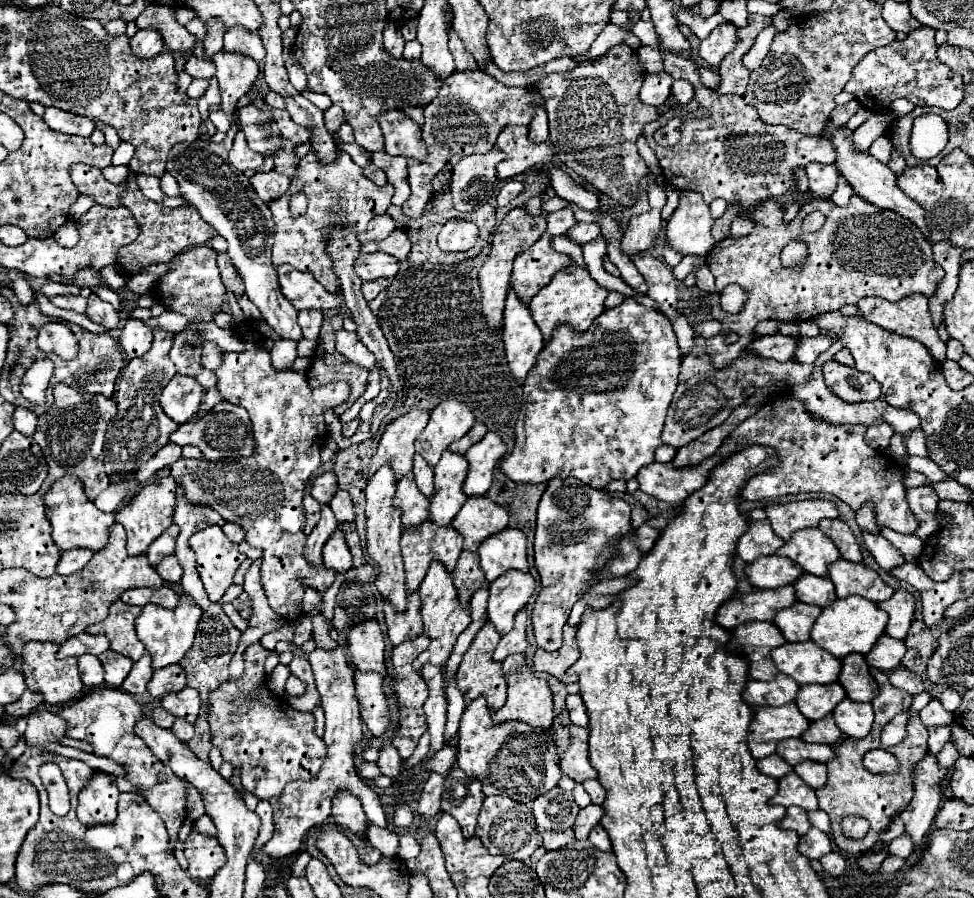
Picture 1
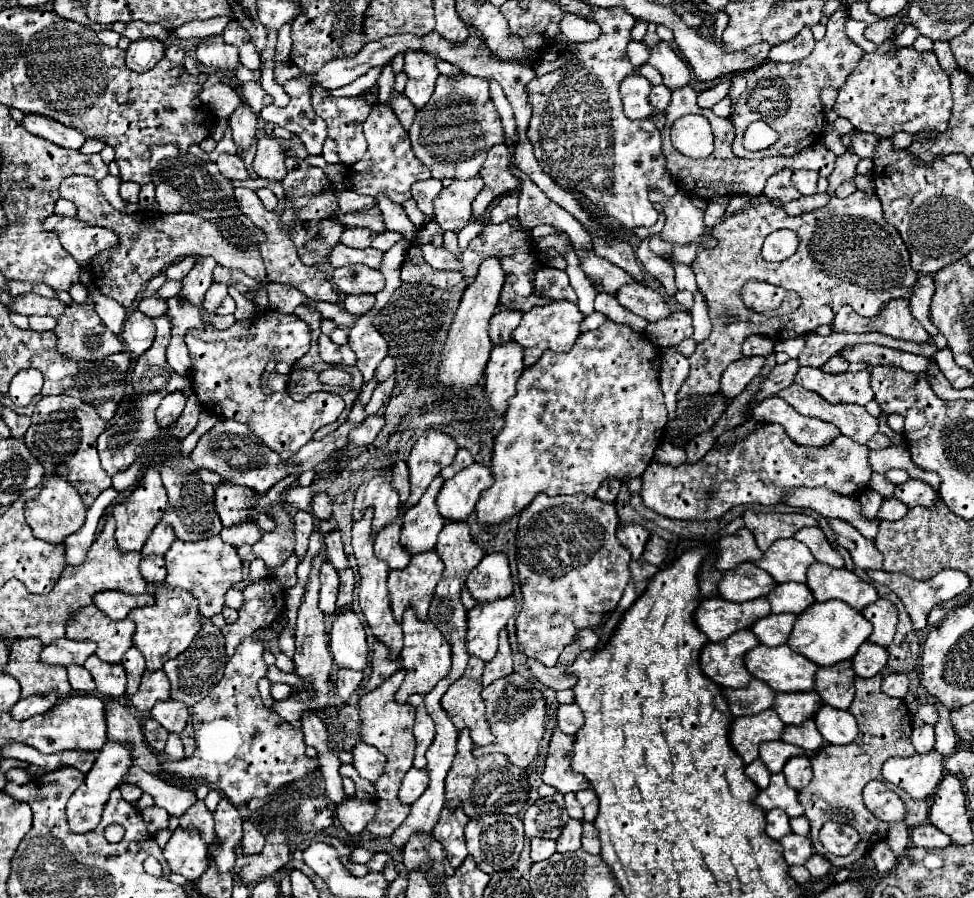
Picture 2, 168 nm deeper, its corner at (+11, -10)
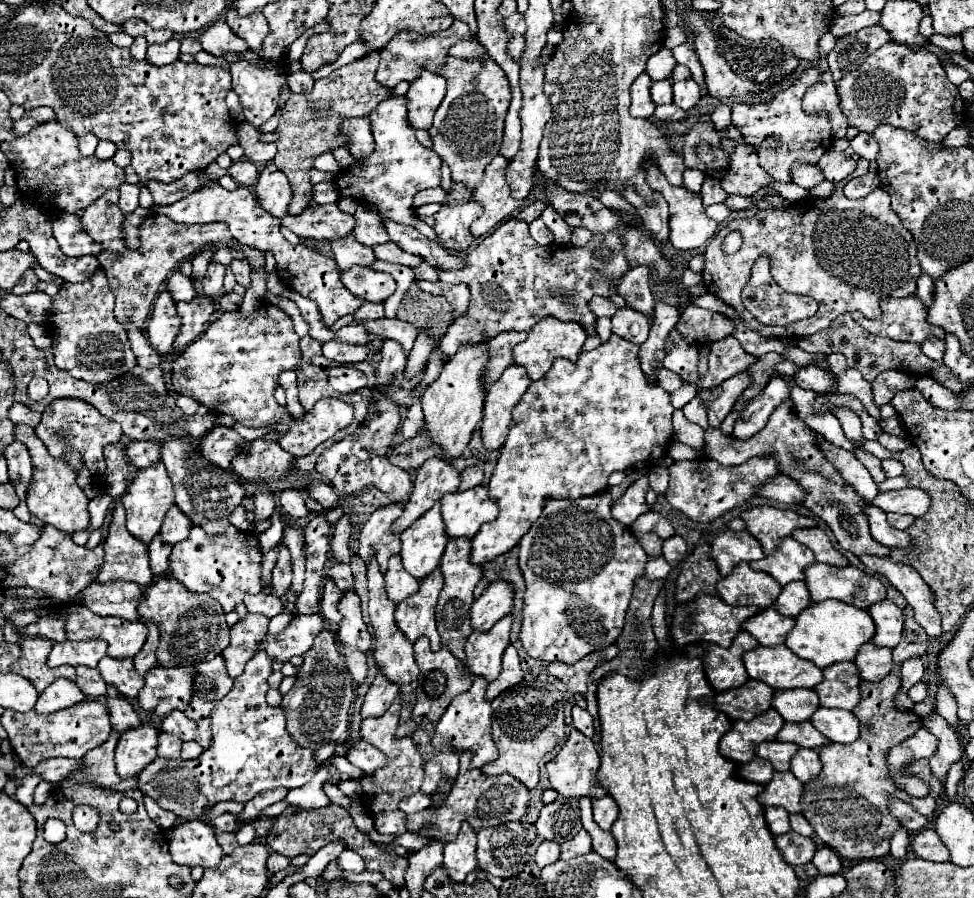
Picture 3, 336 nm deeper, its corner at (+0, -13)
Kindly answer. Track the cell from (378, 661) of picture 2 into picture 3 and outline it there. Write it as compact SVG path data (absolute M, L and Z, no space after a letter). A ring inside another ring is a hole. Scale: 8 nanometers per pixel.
M378 673L372 687L368 689L368 693L364 697L364 705L362 705L362 711L360 711L362 717L382 715L392 705L398 691L400 691L400 687L396 683L390 683L384 673Z

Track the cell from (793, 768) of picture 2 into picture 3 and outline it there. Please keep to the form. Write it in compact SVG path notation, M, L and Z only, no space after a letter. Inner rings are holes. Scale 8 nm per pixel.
M800 749L794 757L792 757L792 765L790 765L790 771L802 781L802 783L808 783L812 779L816 779L822 771L822 763L818 759L818 751L814 749Z

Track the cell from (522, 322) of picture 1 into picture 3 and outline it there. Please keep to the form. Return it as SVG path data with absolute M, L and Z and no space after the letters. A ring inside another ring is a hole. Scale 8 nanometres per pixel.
M514 363L506 367L502 377L486 391L484 417L480 425L486 449L500 449L504 445L512 423L512 409L522 399L530 383L532 381L524 367Z

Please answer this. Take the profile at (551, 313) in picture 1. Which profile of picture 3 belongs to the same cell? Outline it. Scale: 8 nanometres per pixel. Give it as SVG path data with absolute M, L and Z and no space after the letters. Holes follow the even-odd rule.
M544 317L542 321L538 321L532 327L532 331L528 333L528 339L514 347L514 363L526 367L530 379L536 381L552 367L554 359L564 357L564 359L576 361L580 351L582 351L582 345L584 345L586 337L588 337L586 329L576 321L560 321L556 317Z

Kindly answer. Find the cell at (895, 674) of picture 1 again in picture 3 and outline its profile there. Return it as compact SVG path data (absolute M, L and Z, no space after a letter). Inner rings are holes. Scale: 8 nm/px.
M908 659L902 663L902 691L908 693L908 689L912 685L916 685L918 681L922 681L922 675L924 675L924 667L922 667L922 661L920 659Z

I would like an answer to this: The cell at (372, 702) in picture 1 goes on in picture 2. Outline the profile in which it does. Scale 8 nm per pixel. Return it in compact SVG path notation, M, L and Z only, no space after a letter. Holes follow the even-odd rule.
M339 668L337 670L337 690L339 690L339 696L343 700L347 700L349 694L353 694L359 688L361 680L363 680L361 672L351 670L351 668Z

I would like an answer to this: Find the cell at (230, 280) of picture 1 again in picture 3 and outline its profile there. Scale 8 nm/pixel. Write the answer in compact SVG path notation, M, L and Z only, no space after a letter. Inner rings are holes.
M232 261L230 267L232 267L236 281L244 287L250 287L250 265L246 261Z

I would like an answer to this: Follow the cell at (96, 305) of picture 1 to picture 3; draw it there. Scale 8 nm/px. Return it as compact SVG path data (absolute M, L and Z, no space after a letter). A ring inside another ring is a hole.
M96 271L84 283L74 283L68 285L68 289L60 289L58 297L54 297L52 315L48 317L56 367L68 371L76 379L104 383L118 375L124 375L130 367L136 365L126 329L116 321L112 309L114 295L102 271Z

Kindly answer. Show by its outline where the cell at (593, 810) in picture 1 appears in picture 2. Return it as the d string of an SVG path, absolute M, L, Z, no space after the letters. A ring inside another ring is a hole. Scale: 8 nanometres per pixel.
M569 820L557 838L557 852L575 852L581 848L581 822Z

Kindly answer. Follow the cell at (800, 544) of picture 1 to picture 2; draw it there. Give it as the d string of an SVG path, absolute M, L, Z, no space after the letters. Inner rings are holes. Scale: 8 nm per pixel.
M795 538L777 540L769 546L769 550L755 560L753 564L775 578L775 582L805 582L807 566L813 564L815 558L809 548Z

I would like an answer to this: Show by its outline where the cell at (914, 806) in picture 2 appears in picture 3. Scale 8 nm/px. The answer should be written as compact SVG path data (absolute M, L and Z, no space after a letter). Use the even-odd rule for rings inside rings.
M888 673L882 681L860 683L862 699L854 707L854 715L860 721L860 737L850 745L840 743L828 743L820 749L820 761L822 761L822 773L818 779L804 785L802 795L802 815L808 819L808 823L814 827L816 837L836 851L840 857L856 861L856 859L878 859L884 857L890 851L890 839L900 827L898 819L888 815L886 803L888 797L898 797L920 811L928 823L936 817L936 797L942 789L942 783L938 779L932 779L928 771L928 759L918 759L908 765L908 773L912 773L916 779L922 779L930 785L930 793L926 797L912 797L904 789L900 789L888 775L888 763L886 755L890 747L902 743L910 735L914 735L922 727L922 717L914 711L902 711L896 707L894 699L900 689L900 677L894 673Z

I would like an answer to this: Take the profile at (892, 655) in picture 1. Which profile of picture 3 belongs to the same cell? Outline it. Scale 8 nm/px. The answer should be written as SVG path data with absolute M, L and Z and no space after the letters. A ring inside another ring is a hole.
M864 643L862 651L854 659L860 677L864 681L880 681L892 669L892 651L886 647L876 647L874 643Z

